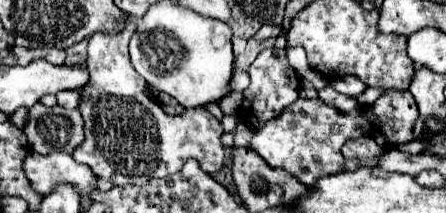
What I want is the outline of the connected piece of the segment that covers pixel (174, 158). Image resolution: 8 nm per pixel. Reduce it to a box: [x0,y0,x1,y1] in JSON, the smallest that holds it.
[72,20,224,184]

